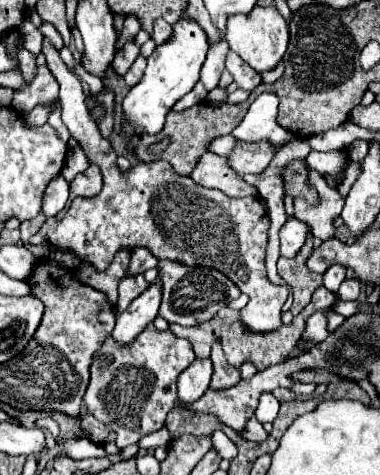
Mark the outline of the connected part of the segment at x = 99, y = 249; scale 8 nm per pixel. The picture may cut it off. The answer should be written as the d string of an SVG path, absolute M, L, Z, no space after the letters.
M44 39L42 53L46 55L48 69L52 71L52 75L60 83L62 121L68 127L70 135L82 143L82 149L86 151L90 161L100 167L102 177L104 177L104 187L92 199L74 199L62 219L48 217L46 223L42 225L42 229L30 241L32 243L48 241L60 249L72 249L74 253L78 253L82 257L82 261L92 263L100 271L104 271L112 263L114 253L118 249L134 249L134 247L148 247L158 259L170 259L170 261L178 261L178 263L184 263L190 267L192 265L214 267L214 269L222 271L226 277L230 277L238 285L238 289L250 297L250 303L240 313L242 323L250 331L274 331L274 329L278 329L282 325L280 317L282 317L282 305L286 303L286 297L288 297L288 289L274 285L266 277L264 257L266 257L266 241L268 241L270 221L268 221L268 215L266 215L264 207L260 205L260 201L256 197L236 199L236 197L228 197L226 193L222 193L218 189L206 189L206 187L194 183L190 177L180 177L170 167L170 163L166 163L166 161L136 163L126 173L122 173L116 165L116 157L118 157L116 151L112 149L108 139L104 139L100 135L98 125L94 125L90 113L88 113L86 97L82 93L80 79L66 67L66 63L60 59L58 49L54 49L52 43L48 43L46 39Z

